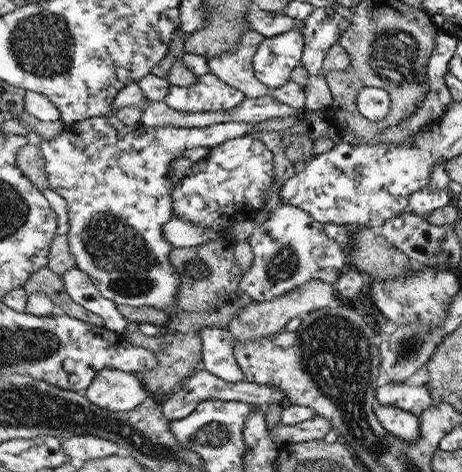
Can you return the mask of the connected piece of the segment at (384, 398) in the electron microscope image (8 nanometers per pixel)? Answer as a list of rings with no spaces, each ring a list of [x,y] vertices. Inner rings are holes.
[[[389,382],[379,387],[378,398],[381,405],[399,406],[399,409],[407,410],[417,416],[433,404],[427,384],[411,386],[406,382]]]

